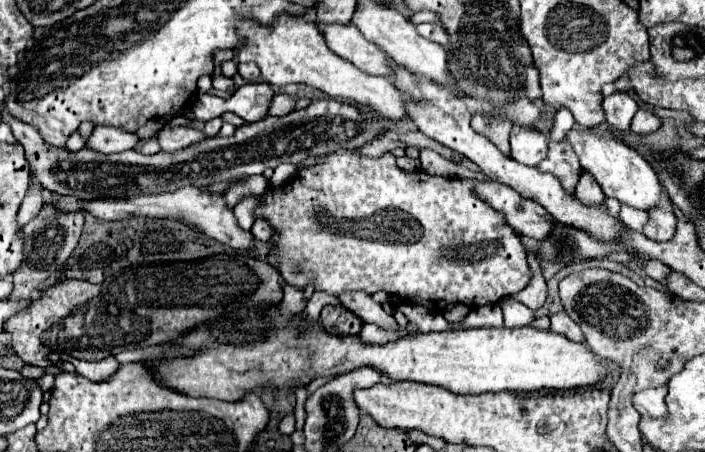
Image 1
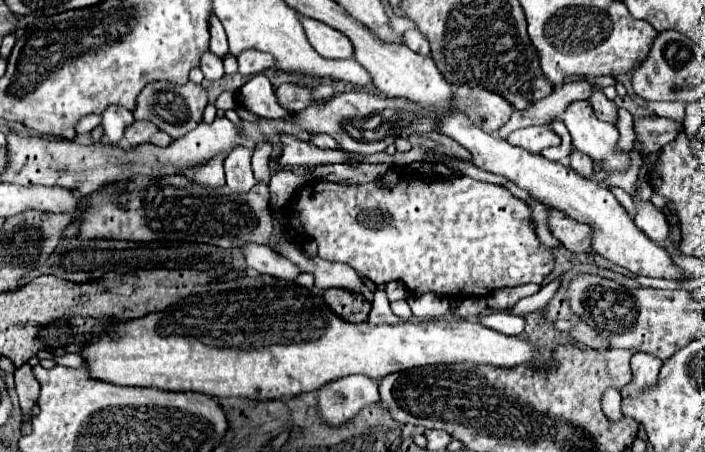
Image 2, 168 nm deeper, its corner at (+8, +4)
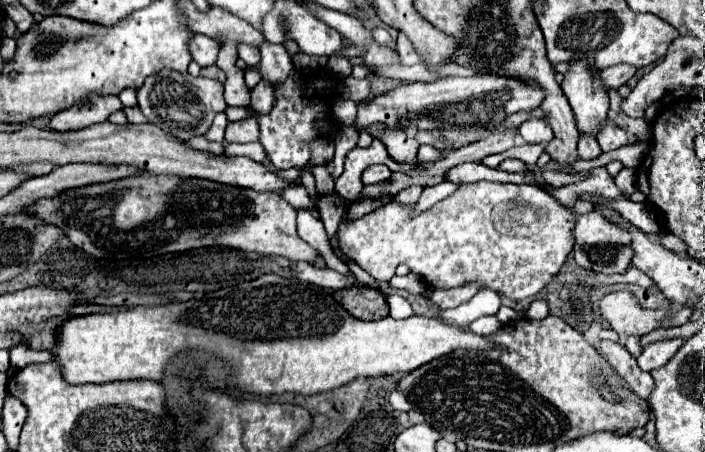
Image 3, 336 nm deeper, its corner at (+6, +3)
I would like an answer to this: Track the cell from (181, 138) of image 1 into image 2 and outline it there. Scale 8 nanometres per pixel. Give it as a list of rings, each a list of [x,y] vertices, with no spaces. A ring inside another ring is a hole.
[[[136,120],[130,128],[126,128],[126,140],[128,140],[132,146],[138,146],[138,144],[148,142],[156,132],[158,132],[158,126],[156,126],[154,122]]]

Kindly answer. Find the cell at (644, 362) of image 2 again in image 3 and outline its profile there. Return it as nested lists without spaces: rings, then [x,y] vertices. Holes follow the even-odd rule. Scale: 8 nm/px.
[[[676,337],[676,339],[662,339],[662,341],[656,341],[656,343],[648,343],[648,345],[644,347],[642,355],[638,357],[640,369],[652,371],[652,369],[662,367],[662,365],[680,349],[682,343],[684,343],[682,337]]]

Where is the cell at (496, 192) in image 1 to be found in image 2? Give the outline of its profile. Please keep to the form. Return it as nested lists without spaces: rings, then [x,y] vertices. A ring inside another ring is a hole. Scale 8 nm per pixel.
[[[548,210],[548,230],[554,238],[558,238],[570,252],[592,252],[590,248],[590,232],[580,224],[574,224],[568,216],[558,210]]]

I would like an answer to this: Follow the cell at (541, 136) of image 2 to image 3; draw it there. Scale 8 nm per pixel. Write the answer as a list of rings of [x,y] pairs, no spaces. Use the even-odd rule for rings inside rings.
[[[528,119],[524,125],[520,125],[520,137],[526,143],[546,145],[548,141],[552,141],[554,133],[548,127],[548,121],[546,119]]]

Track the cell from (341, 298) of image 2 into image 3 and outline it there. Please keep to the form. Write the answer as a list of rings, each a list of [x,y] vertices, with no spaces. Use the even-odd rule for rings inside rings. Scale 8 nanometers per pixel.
[[[348,287],[348,289],[336,291],[334,297],[350,315],[354,315],[358,319],[372,321],[372,319],[388,317],[388,313],[390,313],[386,295],[378,289]]]

